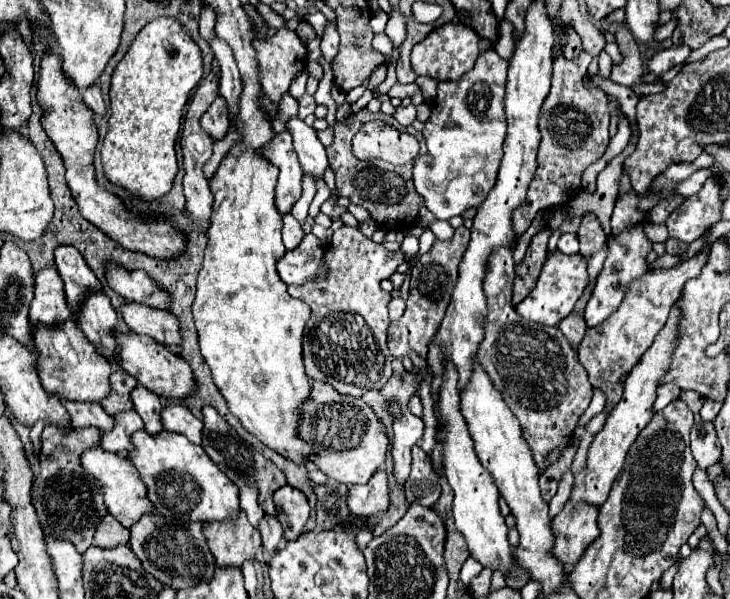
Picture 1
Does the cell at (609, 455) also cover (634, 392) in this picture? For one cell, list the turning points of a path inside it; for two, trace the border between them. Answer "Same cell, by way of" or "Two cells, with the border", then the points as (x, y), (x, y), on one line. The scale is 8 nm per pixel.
Same cell, by way of (608, 448), (628, 407)

